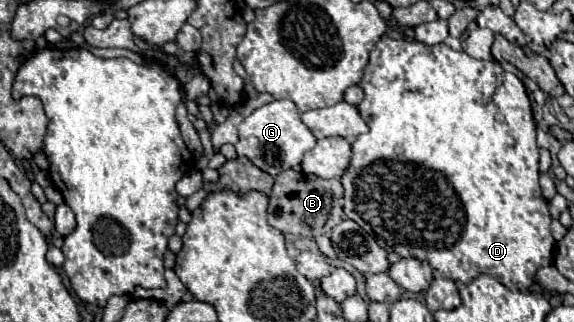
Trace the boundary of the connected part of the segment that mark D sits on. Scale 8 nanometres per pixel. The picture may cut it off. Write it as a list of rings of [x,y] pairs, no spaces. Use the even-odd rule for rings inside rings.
[[[382,36],[374,46],[374,50],[370,52],[370,62],[364,68],[360,86],[364,88],[364,100],[358,104],[358,112],[366,120],[370,132],[360,134],[352,144],[354,154],[346,174],[342,176],[344,214],[352,218],[362,230],[372,234],[384,250],[398,252],[402,258],[414,256],[418,260],[426,260],[434,270],[440,270],[450,280],[470,284],[480,274],[488,274],[514,292],[526,292],[534,282],[534,272],[542,266],[552,264],[556,240],[552,238],[550,232],[552,218],[548,212],[548,202],[542,198],[542,190],[538,184],[540,150],[536,146],[536,122],[532,118],[530,100],[520,78],[512,72],[506,72],[496,60],[478,60],[462,50],[460,52],[452,50],[446,44],[426,46],[416,40],[408,42],[408,40],[392,40],[388,36]]]

